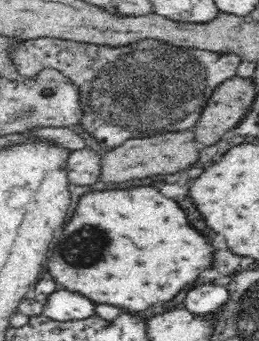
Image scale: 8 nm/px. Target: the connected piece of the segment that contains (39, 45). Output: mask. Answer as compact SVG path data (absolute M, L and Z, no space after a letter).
M39 38L24 40L16 65L20 73L34 75L40 67L59 69L82 90L86 115L79 123L106 149L118 147L130 137L194 128L209 97L220 83L237 75L238 55L162 45L152 39L112 48L83 47L80 42Z

